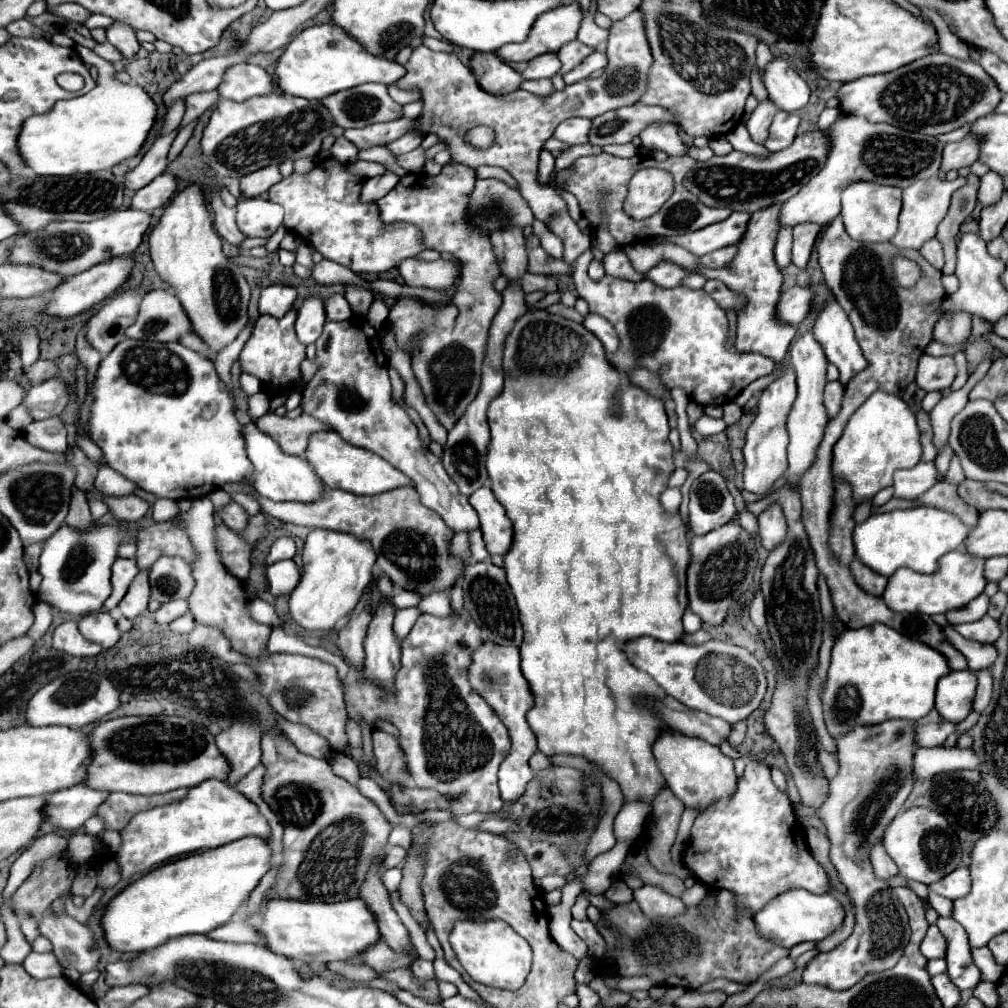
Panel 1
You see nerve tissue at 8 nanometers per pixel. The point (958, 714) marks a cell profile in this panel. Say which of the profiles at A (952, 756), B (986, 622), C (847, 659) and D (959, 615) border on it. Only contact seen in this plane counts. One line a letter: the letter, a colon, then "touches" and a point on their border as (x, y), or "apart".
A: apart
B: apart
C: touches (936, 689)
D: apart

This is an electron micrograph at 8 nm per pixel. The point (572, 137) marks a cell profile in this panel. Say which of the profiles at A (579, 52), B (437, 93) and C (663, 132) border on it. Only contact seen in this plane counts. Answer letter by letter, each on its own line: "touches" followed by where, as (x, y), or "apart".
A: apart
B: touches (567, 118)
C: apart

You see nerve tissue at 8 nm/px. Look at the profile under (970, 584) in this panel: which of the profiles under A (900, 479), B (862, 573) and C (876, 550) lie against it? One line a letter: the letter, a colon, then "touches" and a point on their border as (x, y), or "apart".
A: apart
B: touches (886, 586)
C: touches (926, 573)

